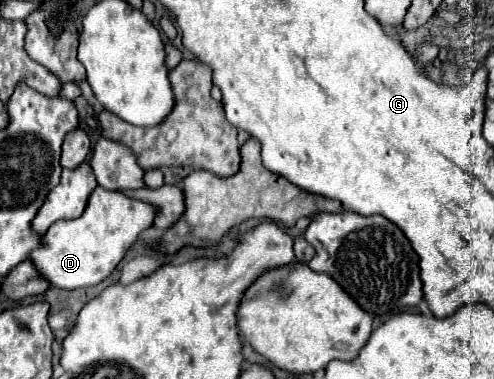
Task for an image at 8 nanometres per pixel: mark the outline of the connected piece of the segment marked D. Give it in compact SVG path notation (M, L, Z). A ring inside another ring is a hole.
M96 185L80 217L54 223L44 235L42 245L30 253L30 261L42 279L58 289L82 289L104 281L122 261L124 253L138 239L140 231L152 225L156 209L142 201L132 201L122 193L106 191Z

